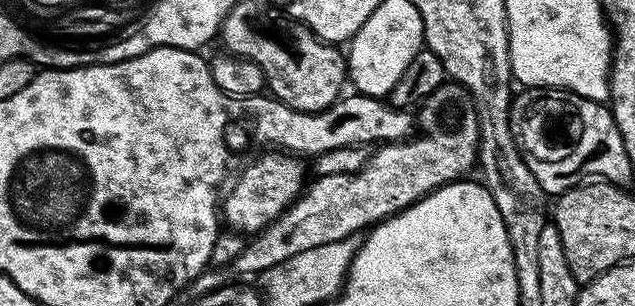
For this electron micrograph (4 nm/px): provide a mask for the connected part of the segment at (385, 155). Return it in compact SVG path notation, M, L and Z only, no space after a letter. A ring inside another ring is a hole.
M445 80L429 98L419 103L418 130L415 136L399 142L386 142L377 145L371 151L368 163L353 174L324 174L317 182L309 181L300 197L288 206L272 221L265 230L247 239L245 248L230 265L231 272L236 274L251 274L257 276L264 269L274 268L283 261L290 260L300 252L309 251L320 244L331 244L346 240L352 235L359 235L367 228L383 222L384 219L399 214L413 202L425 198L427 194L444 186L447 182L463 179L468 169L475 167L480 153L480 125L476 119L475 109L470 105L468 91L457 82Z

